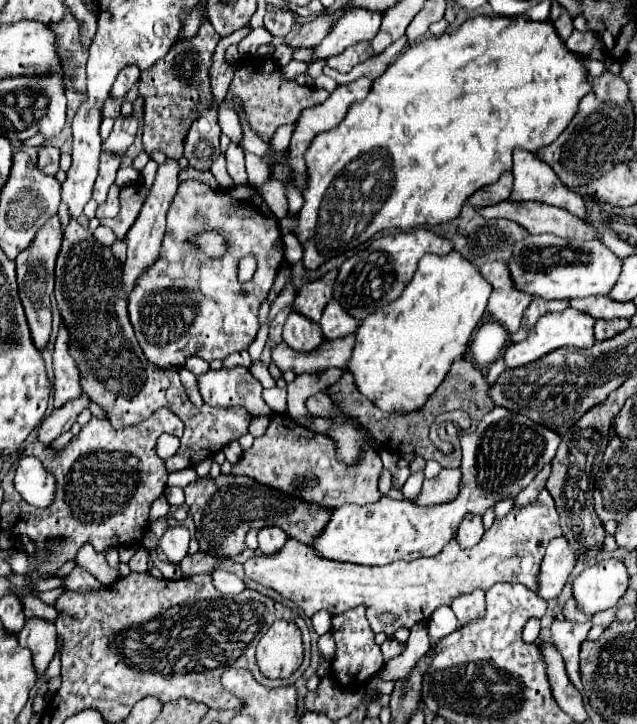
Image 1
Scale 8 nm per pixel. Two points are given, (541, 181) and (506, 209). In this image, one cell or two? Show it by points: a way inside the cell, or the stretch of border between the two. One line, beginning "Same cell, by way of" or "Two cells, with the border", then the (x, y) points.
Two cells, with the border (510, 198), (517, 201), (538, 201), (547, 205), (565, 208), (569, 213), (583, 220)

